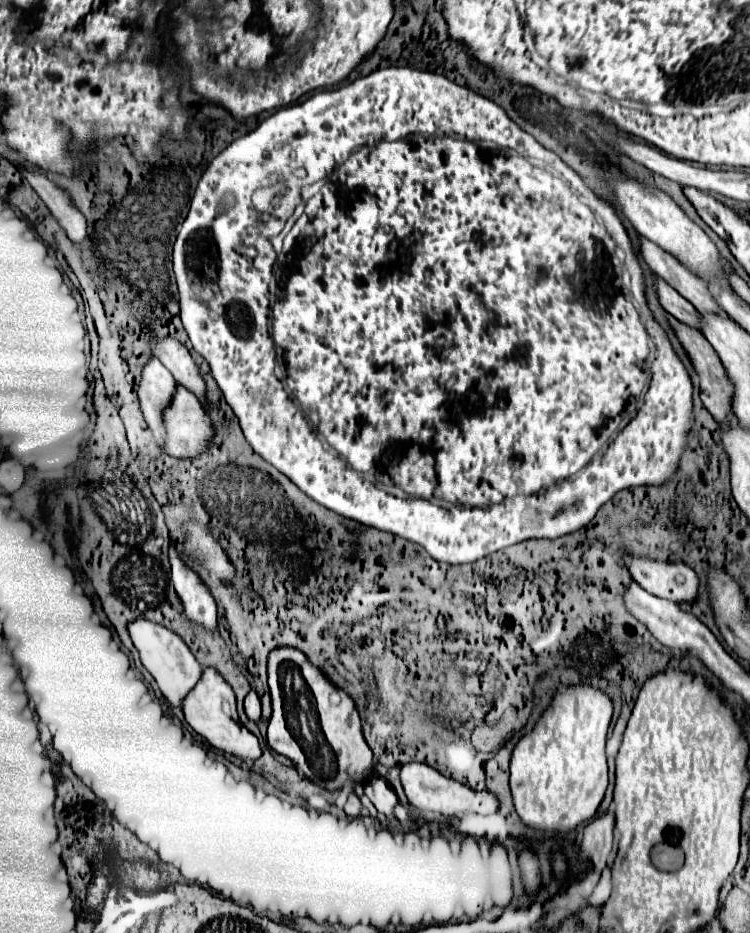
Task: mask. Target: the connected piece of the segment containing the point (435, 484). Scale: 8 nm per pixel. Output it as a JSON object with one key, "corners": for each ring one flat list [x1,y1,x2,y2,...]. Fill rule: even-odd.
{"corners":[[390,66,390,68,382,68,382,70,374,70,374,72,372,72,372,74,368,74,368,76,362,76,362,78,356,78,356,80,354,80,354,82,350,82,350,84,346,84,346,86,342,86,342,88,338,88,338,90,326,90,326,92,318,92,318,94,314,94,314,96,312,96,312,98,310,98,310,100,308,100,308,102,306,102,306,104,298,104,298,108,300,108,300,114,298,114,298,118,300,118,300,120,302,120,302,124,304,124,304,128,306,128,306,126,316,126,316,128,324,128,324,132,328,132,328,136,336,136,336,144,340,144,340,148,348,148,348,160,344,160,344,162,342,162,342,164,338,164,338,162,340,162,340,160,342,160,342,158,344,158,344,156,332,156,332,148,334,148,334,140,324,140,324,136,316,136,316,132,306,132,306,138,308,138,308,146,306,146,306,150,308,150,308,152,304,152,304,156,306,156,306,158,302,158,302,154,298,154,298,156,300,156,300,162,302,162,302,160,304,160,304,162,306,162,306,164,290,164,290,166,286,166,286,168,288,168,288,170,286,170,286,168,284,168,284,170,282,170,282,166,280,166,280,164,272,164,272,154,270,154,270,152,268,152,268,148,262,148,262,146,270,146,270,144,266,144,266,142,264,142,264,144,262,144,262,134,258,134,258,132,262,132,262,126,260,126,260,128,258,128,258,130,254,130,254,132,252,132,252,134,246,134,246,136,242,136,242,137,240,137,240,138,238,138,238,140,234,140,234,141,233,141,233,142,232,142,232,143,231,143,231,144,230,144,230,145,229,145,229,146,228,146,228,147,227,147,227,148,226,148,226,149,225,149,225,150,223,150,223,151,222,151,222,152,221,152,221,153,220,153,220,154,219,154,219,155,217,155,217,156,216,156,216,157,215,157,215,158,214,158,214,159,213,159,213,160,212,160,212,162,210,162,210,166,208,166,208,170,206,170,206,172,204,172,204,176,202,176,202,180,200,180,200,182,198,182,198,188,196,188,196,192,194,192,194,198,192,198,192,204,190,204,190,212,188,212,188,216,186,216,186,220,184,220,184,222,182,222,182,228,180,228,180,232,178,232,178,236,176,236,176,242,174,242,174,254,172,254,172,258,174,258,174,274,176,274,176,282,178,282,178,290,180,290,180,316,182,316,182,324,184,324,184,328,186,328,186,332,188,332,188,338,190,338,190,342,192,342,192,346,194,346,194,350,196,350,196,352,198,352,198,354,202,354,202,356,204,356,204,360,206,360,206,362,208,362,208,364,210,364,210,370,212,370,212,376,214,376,214,378,216,378,216,382,218,382,218,386,220,386,220,390,222,390,222,394,224,394,224,398,226,398,226,402,228,402,228,406,230,406,230,408,232,408,232,410,234,410,234,414,236,414,236,418,238,418,238,420,240,420,240,426,242,426,242,432,244,432,244,436,246,436,246,440,248,440,248,444,250,444,250,446,252,446,252,450,254,450,254,452,256,452,256,454,258,454,258,456,262,456,262,458,264,458,264,460,266,460,266,462,268,462,268,464,272,464,272,466,274,466,274,468,276,468,276,470,280,470,280,472,282,472,282,474,284,474,284,476,288,476,288,478,290,478,290,480,292,480,292,482,294,482,294,484,296,484,296,486,298,486,298,488,300,488,300,490,302,490,302,492,304,492,304,494,308,494,308,496,310,496,310,498,312,498,312,500,316,500,316,502,318,502,318,504,322,504,322,506,326,506,326,508,330,508,330,510,332,510,332,512,338,512,338,514,340,514,340,516,344,516,344,518,350,518,350,520,356,520,356,522,360,522,360,524,364,524,364,526,372,526,372,528,380,528,380,530,388,530,388,532,392,532,392,534,398,534,398,536,402,536,402,538,406,538,406,540,410,540,410,542,416,542,416,544,420,544,420,546,422,546,422,548,424,548,424,550,426,550,426,552,428,552,428,554,430,554,430,556,432,556,432,558,434,558,434,560,436,560,436,562,444,562,444,564,450,564,450,566,458,566,458,564,472,564,472,562,476,562,476,560,480,560,480,558,484,558,484,556,488,556,488,554,492,554,492,552,498,552,498,550,502,550,502,548,506,548,506,546,512,546,512,544,516,544,516,542,522,542,522,540,528,540,528,538,560,538,560,536,564,536,564,534,570,534,570,533,572,533,572,532,576,532,576,530,580,530,580,528,582,528,582,526,586,526,586,524,588,524,588,522,590,522,590,520,592,520,592,518,594,518,594,514,596,514,596,510,598,510,598,508,600,508,600,506,602,506,602,504,604,504,604,502,608,502,608,500,610,500,610,498,612,498,612,496,614,496,614,494,616,494,616,492,620,492,620,490,624,490,624,488,636,488,636,486,662,486,662,484,666,484,666,482,668,482,668,480,670,480,670,478,672,478,672,476,674,476,674,474,676,474,676,472,678,472,678,460,680,460,680,456,682,456,682,452,684,452,684,448,686,448,686,444,688,444,688,442,690,442,690,438,692,438,692,426,694,426,694,412,692,412,692,380,690,380,690,374,688,374,688,370,686,370,686,368,684,368,684,364,682,364,682,360,680,360,680,358,678,358,678,354,676,354,676,352,674,352,674,348,672,348,672,344,670,344,670,340,668,340,668,336,666,336,666,332,664,332,664,330,662,330,662,326,660,326,660,324,658,324,658,322,656,322,656,320,654,320,654,316,652,316,652,314,650,314,650,310,649,310,649,308,648,308,648,305,647,305,647,301,646,301,646,296,645,296,645,295,644,295,644,276,642,276,642,268,640,268,640,264,638,264,638,260,636,260,636,254,634,254,634,250,632,250,632,242,630,242,630,238,628,238,628,232,626,232,626,228,624,228,624,224,622,224,622,222,620,222,620,218,618,218,618,216,616,216,616,214,614,214,614,212,616,212,616,210,614,210,614,208,612,208,612,204,608,204,608,200,602,200,602,198,600,198,600,196,596,196,596,198,598,198,598,200,596,200,596,202,594,202,594,196,592,196,592,190,590,190,590,188,588,188,588,186,586,186,586,202,588,202,588,200,592,200,592,202,588,202,588,204,584,204,584,198,582,198,582,196,580,196,580,192,578,192,578,190,576,190,576,188,574,188,574,186,572,186,572,184,578,184,578,186,582,186,582,184,584,184,584,180,582,180,582,178,580,178,580,176,578,176,578,174,576,174,576,172,574,172,574,170,572,170,572,174,570,174,570,172,568,172,568,166,566,166,566,164,564,164,564,162,562,162,562,160,560,160,560,162,558,162,558,158,560,158,560,156,558,156,558,154,554,154,554,152,550,152,550,150,546,150,546,148,544,148,544,146,542,146,542,144,538,144,538,142,536,142,536,140,534,140,534,138,532,138,532,136,530,136,530,134,528,134,528,132,524,132,524,130,522,130,522,128,520,128,520,126,518,126,518,124,516,124,516,122,514,122,514,120,510,120,510,118,508,118,508,114,506,114,506,112,504,112,504,110,502,110,502,108,500,108,500,106,498,106,498,104,494,104,494,102,492,102,492,100,488,100,488,98,484,98,484,96,480,96,480,94,476,94,476,92,474,92,474,90,470,90,470,88,466,88,466,86,458,86,458,84,456,84,456,82,450,82,450,80,448,80,448,78,446,78,446,76,440,76,440,74,434,74,434,72,424,72,424,70,416,70,416,68,408,68,408,66],[270,172,278,172,278,181,277,181,277,182,275,182,275,183,270,183,270,182,269,182,269,176,268,176,268,174,270,174],[303,177,306,177,306,178,308,178,308,184,312,184,312,182,316,182,316,180,321,180,321,181,318,181,318,182,316,182,316,183,314,183,314,184,312,184,312,185,309,185,309,186,306,186,306,187,304,187,304,188,303,188,303,189,302,189,302,192,301,192,301,195,302,195,302,201,307,201,307,199,308,199,308,198,310,198,310,200,308,200,308,202,306,202,306,206,304,206,304,205,303,205,303,204,300,204,300,205,298,205,298,206,297,206,297,207,296,207,296,209,295,209,295,211,294,211,294,213,293,213,293,215,292,215,292,216,291,216,291,217,290,217,290,218,289,218,289,219,288,219,288,218,286,218,286,217,284,217,284,218,279,218,279,219,278,219,278,218,275,218,275,217,273,217,273,216,272,216,272,214,271,214,271,212,272,212,272,210,273,210,273,201,274,201,274,199,275,199,275,198,276,198,276,197,279,197,279,194,282,194,282,196,284,196,284,192,281,192,281,191,283,191,283,190,285,190,285,189,286,189,286,188,288,188,288,190,290,190,290,192,292,192,292,194,298,194,298,190,300,190,300,188,302,188,302,186,304,186,304,184,306,184,306,178,303,178],[244,244,247,244,247,245,249,245,249,244,250,244,250,245,251,245,251,246,253,246,253,247,255,247,255,248,256,248,256,250,257,250,257,252,256,252,256,254,254,254,254,252,248,252,248,250,242,250,242,248,244,248],[598,452,600,452,600,460,592,460,592,456,596,456,596,454,598,454],[552,484,554,484,554,488,556,488,556,490,558,490,558,494,556,494,556,496,554,496,554,494,552,494,552,490,554,490,554,488,548,488,548,486,552,486]]}

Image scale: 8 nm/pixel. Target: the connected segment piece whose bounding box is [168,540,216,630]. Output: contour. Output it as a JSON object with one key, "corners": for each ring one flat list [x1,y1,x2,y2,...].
{"corners":[[170,540,170,566,172,566,172,584,184,604,184,614,188,620,202,624,208,630,216,628,216,600,210,590,204,586,200,576,186,566,174,542]]}

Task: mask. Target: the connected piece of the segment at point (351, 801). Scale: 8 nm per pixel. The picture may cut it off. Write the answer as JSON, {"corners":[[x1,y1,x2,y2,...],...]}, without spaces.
{"corners":[[350,794,348,796,348,802,346,802,346,806,344,806,344,812,348,814,348,816,352,816,352,818,356,818,356,816,362,816,362,810,364,810,364,804,362,804,362,800,358,798,358,794]]}

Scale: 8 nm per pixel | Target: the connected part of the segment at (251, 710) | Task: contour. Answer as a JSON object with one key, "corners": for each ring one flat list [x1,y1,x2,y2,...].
{"corners":[[250,690,248,696,244,698,244,708,246,708,246,714,250,720,254,720,254,722,260,720,260,698,254,690]]}

